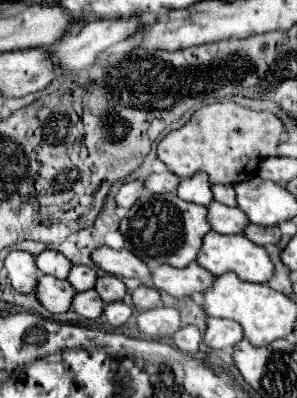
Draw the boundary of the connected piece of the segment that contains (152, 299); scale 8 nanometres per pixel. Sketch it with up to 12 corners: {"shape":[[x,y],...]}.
{"shape":[[147,286],[133,290],[133,306],[151,310],[161,304],[159,292]]}

